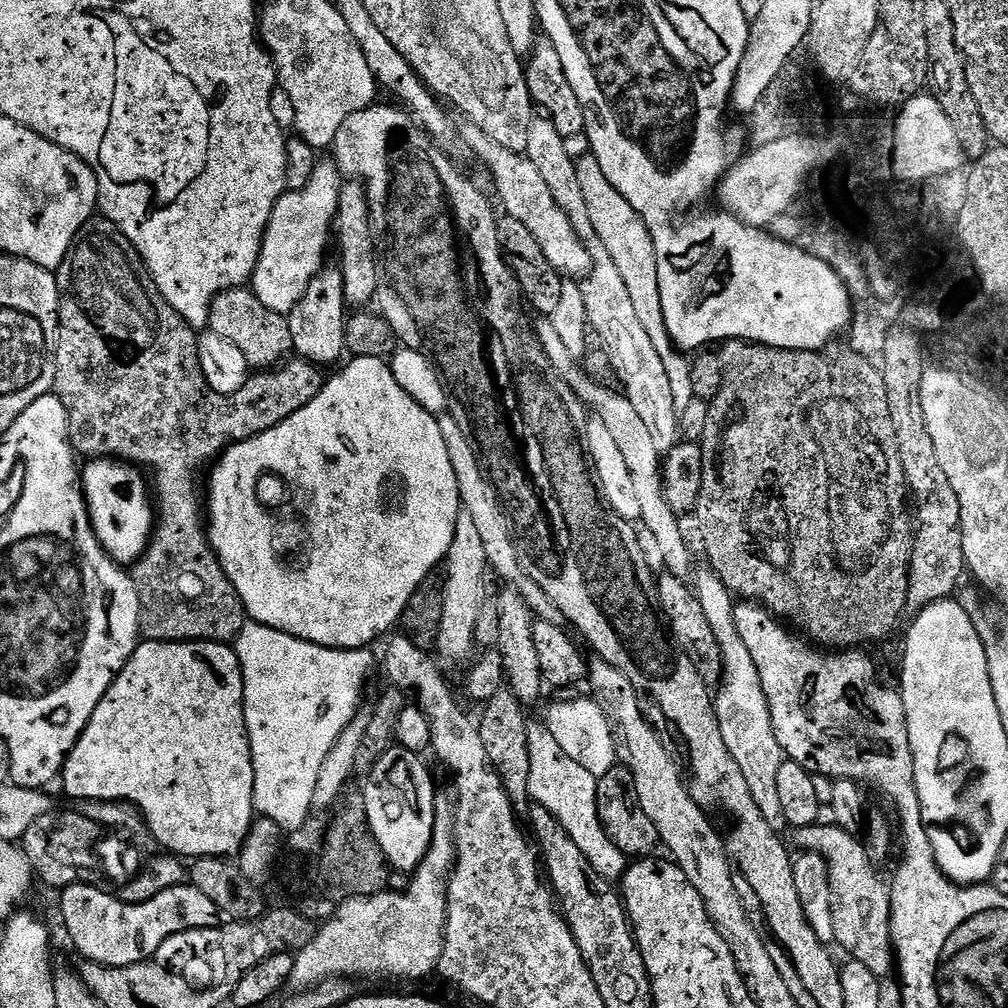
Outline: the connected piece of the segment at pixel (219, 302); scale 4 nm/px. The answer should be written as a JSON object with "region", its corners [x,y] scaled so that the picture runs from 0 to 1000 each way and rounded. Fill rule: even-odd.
{"region":[[[245,285],[229,286],[211,294],[206,325],[212,332],[230,339],[244,353],[247,366],[266,367],[277,362],[282,352],[290,349],[288,323],[283,311],[264,308],[260,300]],[[275,360],[275,361],[274,361]]]}

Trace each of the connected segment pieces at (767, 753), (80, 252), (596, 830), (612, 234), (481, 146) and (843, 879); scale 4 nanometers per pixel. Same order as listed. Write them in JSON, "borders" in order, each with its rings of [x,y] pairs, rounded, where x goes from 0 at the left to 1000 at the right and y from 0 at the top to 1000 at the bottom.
{"borders":[[[[697,566],[689,568],[688,588],[692,597],[696,599],[697,608],[700,609],[701,616],[704,617],[709,632],[712,633],[712,641],[715,642],[718,665],[712,678],[714,688],[712,686],[709,688],[708,697],[712,720],[716,724],[716,736],[720,736],[720,744],[724,744],[728,756],[732,756],[732,764],[736,764],[736,772],[740,772],[740,780],[744,782],[748,796],[752,798],[752,804],[756,804],[762,817],[770,819],[776,813],[772,796],[772,780],[770,779],[772,764],[776,757],[776,747],[772,732],[768,732],[768,720],[764,712],[764,700],[760,696],[760,688],[756,685],[756,673],[752,673],[752,661],[748,661],[748,653],[744,653],[744,645],[740,645],[740,637],[736,637],[736,633],[732,633],[732,621],[728,621],[728,592],[726,588],[710,572],[709,567]]],[[[92,216],[81,224],[81,228],[75,234],[71,247],[65,252],[65,256],[55,267],[58,288],[60,289],[60,323],[56,327],[56,374],[52,380],[54,392],[65,403],[67,412],[67,430],[71,439],[71,447],[79,454],[114,454],[120,458],[130,458],[135,462],[148,460],[152,464],[149,480],[153,485],[153,504],[157,511],[153,516],[151,534],[147,538],[147,544],[142,552],[130,561],[129,570],[133,581],[137,585],[137,597],[139,598],[139,630],[143,635],[165,635],[168,637],[193,637],[195,635],[209,635],[212,639],[225,639],[233,636],[234,630],[240,625],[244,617],[242,598],[236,593],[228,573],[218,561],[218,555],[214,553],[214,547],[210,544],[210,538],[206,535],[204,516],[200,511],[200,488],[194,485],[194,467],[201,462],[202,456],[213,457],[232,440],[238,440],[241,437],[252,435],[272,423],[276,423],[284,415],[288,415],[300,403],[307,401],[313,393],[321,385],[322,370],[314,362],[306,357],[291,356],[290,369],[286,365],[266,367],[261,371],[247,372],[246,377],[235,390],[221,393],[214,390],[205,381],[204,375],[198,366],[197,343],[195,341],[195,326],[188,321],[161,296],[157,284],[151,279],[139,253],[135,251],[134,244],[128,240],[113,223],[102,216]]],[[[539,715],[524,716],[523,740],[526,750],[524,787],[527,795],[546,804],[553,813],[558,815],[569,839],[572,839],[593,868],[608,875],[614,874],[622,864],[623,853],[618,845],[607,838],[599,825],[599,820],[596,819],[596,813],[593,812],[591,780],[593,772],[562,749]]],[[[580,153],[571,159],[573,182],[577,185],[577,193],[581,196],[581,208],[585,211],[585,220],[589,220],[589,228],[593,236],[605,248],[605,256],[609,256],[609,264],[613,264],[613,272],[617,272],[617,280],[621,280],[621,289],[625,292],[625,301],[633,311],[633,319],[637,319],[645,339],[649,339],[649,347],[653,347],[653,355],[657,355],[657,363],[661,363],[661,375],[665,375],[665,391],[669,395],[672,410],[678,409],[688,394],[686,379],[686,365],[684,354],[668,341],[665,331],[661,327],[661,319],[657,315],[657,292],[653,292],[653,256],[649,252],[649,240],[641,220],[605,185],[605,177],[593,165],[593,157]]],[[[460,121],[457,124],[457,127],[456,124],[454,127],[454,135],[460,138],[461,145],[484,166],[484,171],[492,182],[492,190],[500,201],[499,209],[505,214],[514,216],[514,220],[519,220],[522,228],[530,232],[534,244],[538,246],[538,252],[557,274],[561,276],[582,274],[585,265],[583,249],[579,247],[579,241],[573,236],[565,216],[562,216],[554,200],[550,200],[546,188],[542,186],[542,180],[534,174],[530,161],[526,161],[520,153],[502,149],[502,145],[494,145],[490,137],[486,137],[469,123]]],[[[811,816],[804,821],[791,821],[791,842],[805,843],[813,846],[821,860],[821,873],[823,877],[823,907],[827,913],[828,936],[834,937],[842,945],[844,951],[855,954],[859,962],[866,964],[868,968],[880,969],[881,963],[887,960],[887,941],[885,939],[885,887],[880,876],[873,874],[873,869],[865,859],[866,852],[856,836],[849,834],[850,830],[844,825],[830,820],[828,816]]]]}

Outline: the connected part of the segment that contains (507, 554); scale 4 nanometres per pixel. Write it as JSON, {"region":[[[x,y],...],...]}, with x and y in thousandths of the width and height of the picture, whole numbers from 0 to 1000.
{"region":[[[447,411],[438,412],[436,419],[438,435],[442,435],[442,450],[446,450],[446,462],[450,462],[450,470],[454,474],[456,499],[459,507],[466,514],[470,514],[470,522],[478,534],[478,542],[482,542],[485,564],[489,568],[492,566],[501,575],[499,577],[501,580],[512,584],[512,588],[520,594],[532,615],[559,620],[561,614],[558,605],[554,605],[554,601],[550,601],[550,597],[546,597],[546,593],[518,565],[509,544],[509,538],[500,523],[496,521],[494,512],[497,510],[497,503],[490,491],[490,485],[484,473],[481,472],[479,464],[476,463],[476,455],[472,453],[471,446],[464,439],[464,432],[456,426],[455,419]]]}

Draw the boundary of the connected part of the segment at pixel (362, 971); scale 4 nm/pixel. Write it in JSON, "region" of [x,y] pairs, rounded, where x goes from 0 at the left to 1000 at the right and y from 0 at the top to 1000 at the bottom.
{"region":[[[447,793],[433,795],[429,834],[412,865],[408,866],[402,885],[382,883],[373,889],[356,889],[340,894],[325,914],[313,922],[313,930],[293,945],[292,966],[288,973],[294,982],[311,980],[320,972],[348,970],[356,974],[364,968],[394,968],[397,972],[417,972],[434,963],[440,941],[440,915],[444,906],[444,874],[452,855],[452,804]]]}

